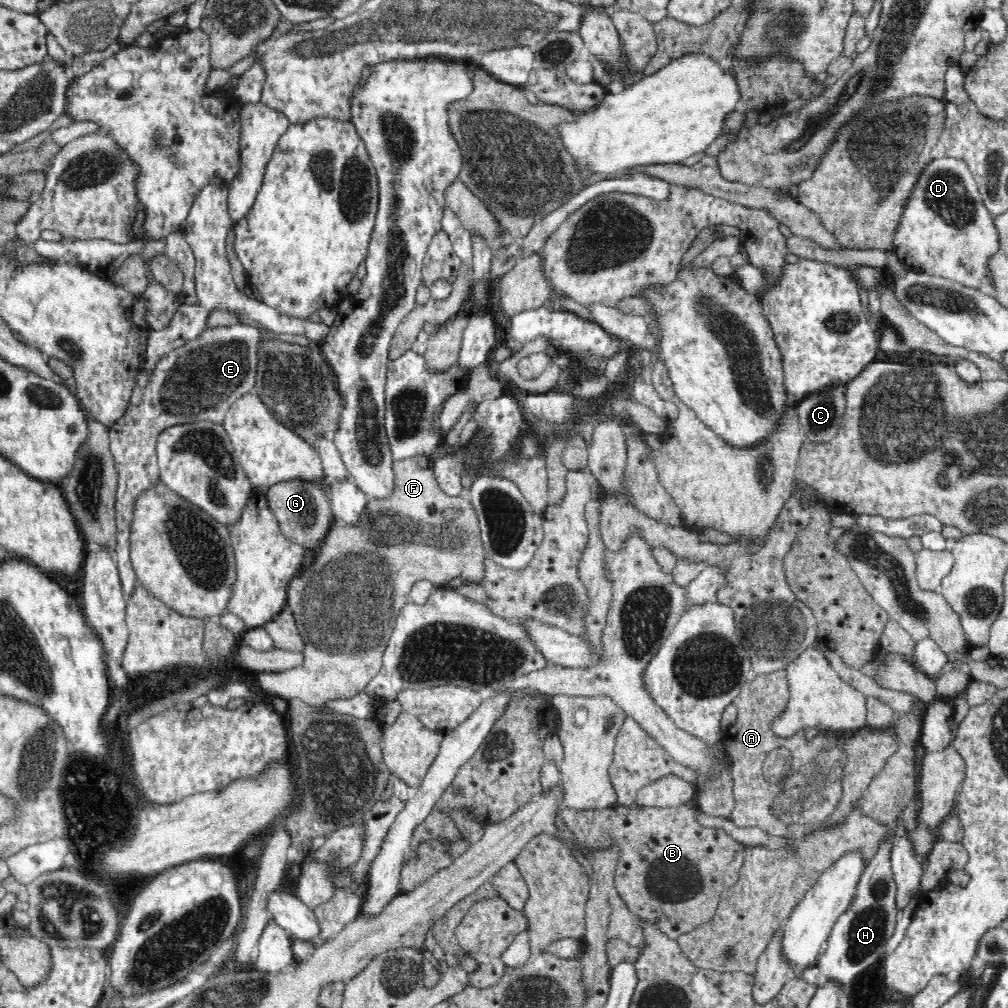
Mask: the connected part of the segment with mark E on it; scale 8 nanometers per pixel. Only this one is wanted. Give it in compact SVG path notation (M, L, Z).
M238 323L229 327L213 327L199 334L194 340L184 343L170 350L164 358L160 358L154 366L154 376L149 378L148 386L144 388L142 404L128 404L125 412L116 420L114 426L109 427L109 449L113 456L118 484L115 498L115 522L116 542L114 543L113 560L117 566L122 588L126 598L132 594L132 588L138 583L136 573L130 562L130 526L133 524L132 504L136 502L136 496L153 483L161 482L156 454L156 438L164 426L172 426L172 422L196 422L196 418L208 418L210 422L224 422L224 414L228 412L228 406L236 402L242 394L253 391L256 382L256 370L259 362L259 344L263 341L264 332L256 326L242 325Z

